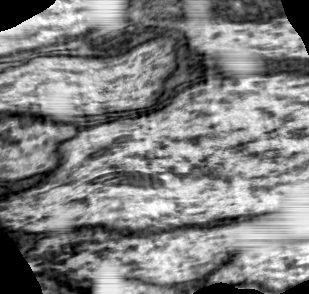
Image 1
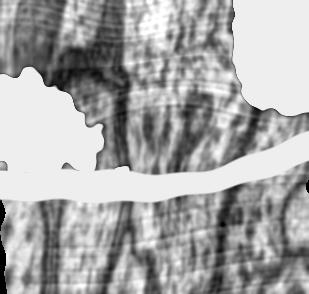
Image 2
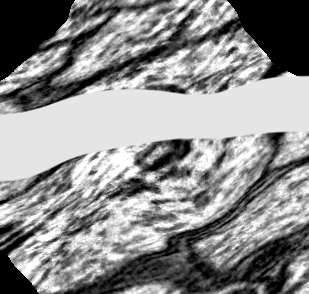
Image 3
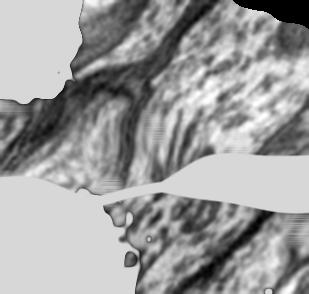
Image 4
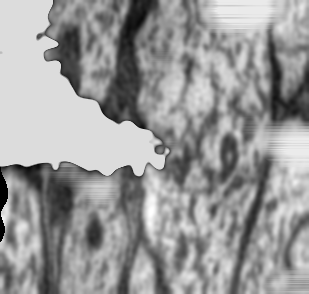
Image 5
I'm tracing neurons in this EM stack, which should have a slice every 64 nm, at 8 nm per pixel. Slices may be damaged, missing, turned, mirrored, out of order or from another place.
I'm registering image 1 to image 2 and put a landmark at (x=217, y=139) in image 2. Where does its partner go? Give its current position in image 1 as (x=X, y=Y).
(x=142, y=206)

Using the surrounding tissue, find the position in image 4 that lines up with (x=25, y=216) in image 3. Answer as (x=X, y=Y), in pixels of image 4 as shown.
(x=292, y=67)

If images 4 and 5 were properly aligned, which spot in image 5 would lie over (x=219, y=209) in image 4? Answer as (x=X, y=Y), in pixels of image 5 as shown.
(x=235, y=145)

